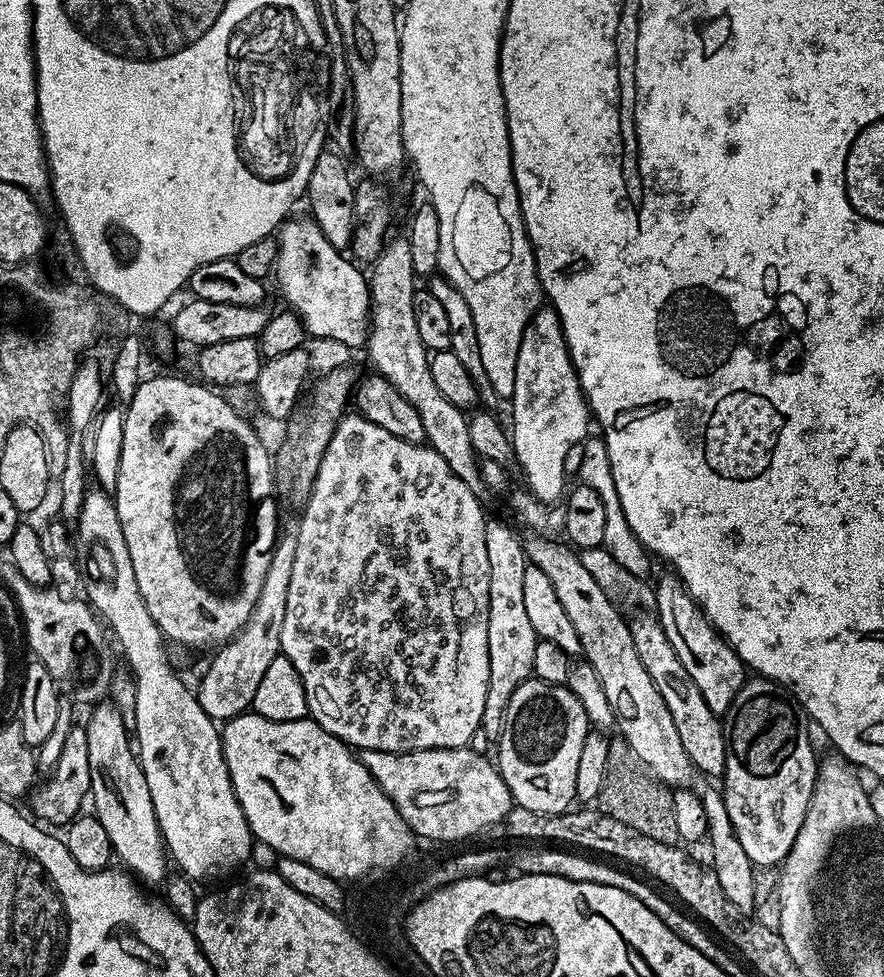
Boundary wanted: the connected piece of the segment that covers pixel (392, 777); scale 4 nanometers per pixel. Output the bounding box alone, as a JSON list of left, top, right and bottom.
[359,746,514,840]

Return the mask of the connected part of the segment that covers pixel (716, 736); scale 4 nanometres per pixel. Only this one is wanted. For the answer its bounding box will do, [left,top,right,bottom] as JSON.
[628,614,726,778]

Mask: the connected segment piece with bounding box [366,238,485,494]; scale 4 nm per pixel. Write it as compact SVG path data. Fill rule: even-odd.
M389 239L376 257L370 268L368 293L372 299L372 319L368 325L368 343L366 353L373 364L375 375L386 378L406 402L418 410L418 418L422 418L422 430L428 447L433 448L471 492L480 494L485 491L480 477L480 460L474 446L470 444L470 428L465 409L454 406L434 386L434 378L430 378L428 347L418 335L418 325L414 323L414 294L418 290L418 277L414 270L414 262L410 262L410 246L407 239Z

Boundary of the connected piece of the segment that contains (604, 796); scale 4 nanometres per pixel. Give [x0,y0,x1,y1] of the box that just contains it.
[598,738,681,846]

